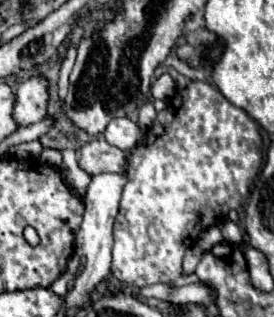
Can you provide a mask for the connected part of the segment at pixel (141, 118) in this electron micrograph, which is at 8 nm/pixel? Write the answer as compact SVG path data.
M148 101L138 109L138 124L142 129L148 130L152 127L157 116L152 102Z

